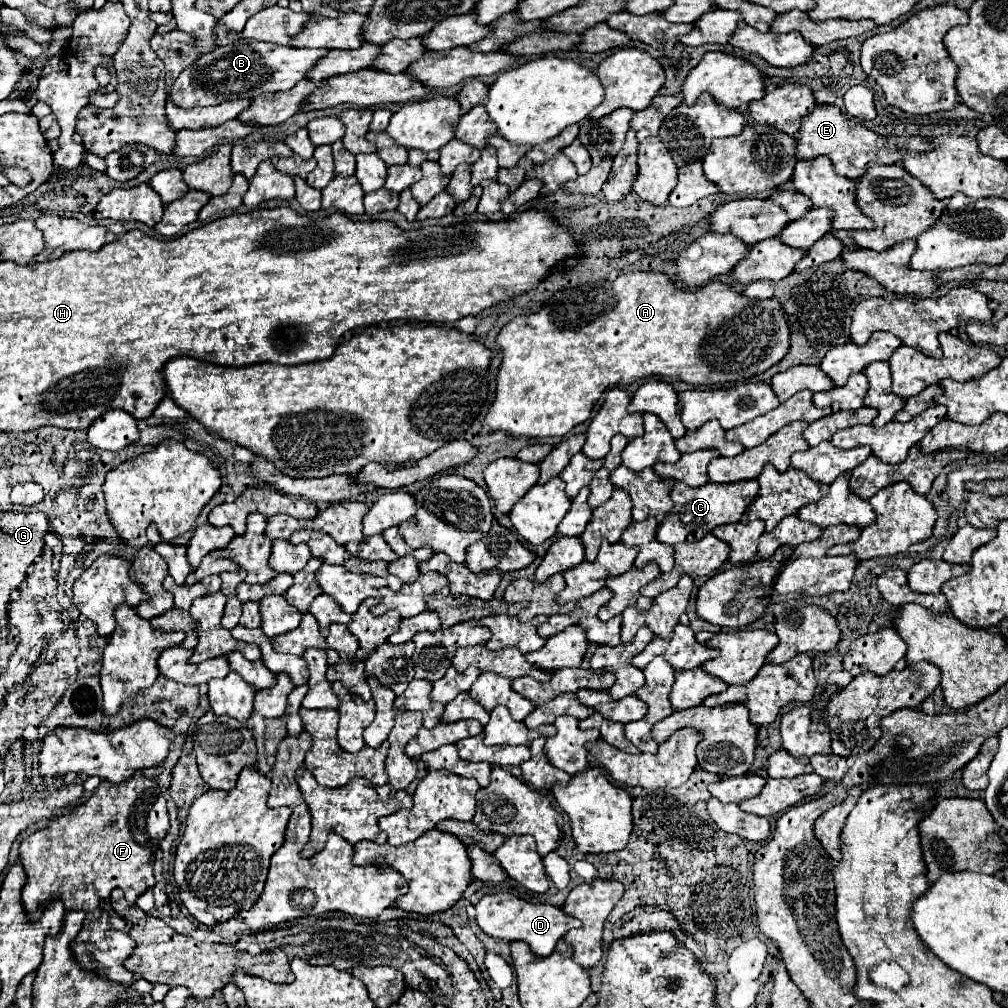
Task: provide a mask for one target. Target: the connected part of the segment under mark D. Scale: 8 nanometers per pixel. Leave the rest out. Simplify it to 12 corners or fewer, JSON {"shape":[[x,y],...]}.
{"shape":[[512,893],[484,895],[478,927],[502,941],[524,941],[536,957],[578,919]]}

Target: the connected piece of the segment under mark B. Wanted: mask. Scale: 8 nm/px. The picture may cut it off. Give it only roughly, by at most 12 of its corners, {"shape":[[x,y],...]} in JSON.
{"shape":[[238,39],[172,85],[182,109],[288,91],[328,49]]}

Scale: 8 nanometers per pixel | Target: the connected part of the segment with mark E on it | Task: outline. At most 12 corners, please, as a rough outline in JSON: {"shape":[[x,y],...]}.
{"shape":[[836,105],[802,117],[796,157],[828,155],[858,179],[868,165],[928,151],[922,137],[884,137]]}

